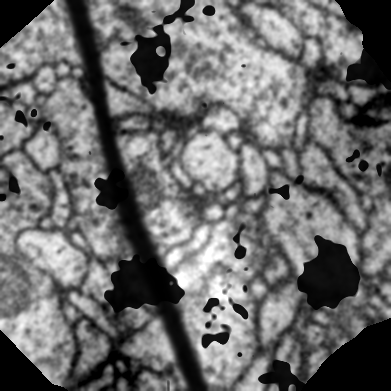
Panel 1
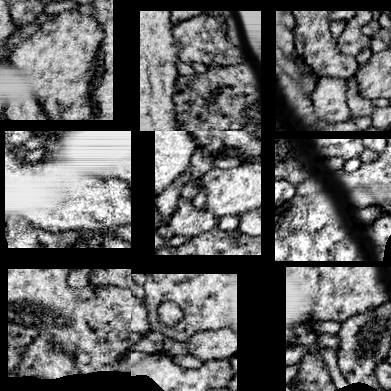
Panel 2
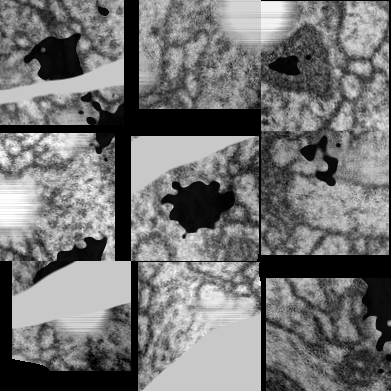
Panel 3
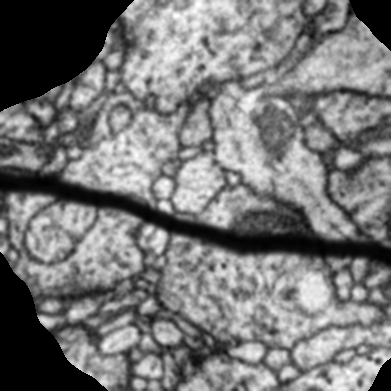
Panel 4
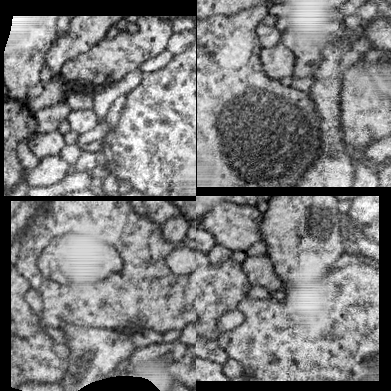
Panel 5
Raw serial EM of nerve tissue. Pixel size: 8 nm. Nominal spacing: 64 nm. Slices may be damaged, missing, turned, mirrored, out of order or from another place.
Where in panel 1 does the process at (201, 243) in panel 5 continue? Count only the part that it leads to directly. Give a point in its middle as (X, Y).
(223, 119)

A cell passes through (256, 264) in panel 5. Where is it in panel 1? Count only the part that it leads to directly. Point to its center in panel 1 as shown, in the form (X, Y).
(257, 173)

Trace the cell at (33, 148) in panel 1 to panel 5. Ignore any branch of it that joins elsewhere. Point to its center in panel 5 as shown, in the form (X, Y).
(80, 122)

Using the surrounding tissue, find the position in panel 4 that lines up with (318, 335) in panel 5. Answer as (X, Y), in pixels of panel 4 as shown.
(209, 30)

